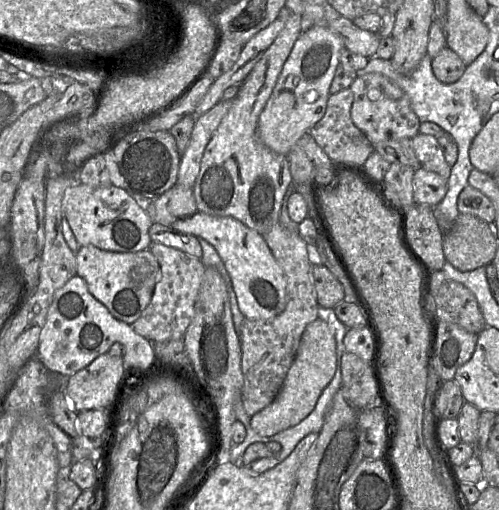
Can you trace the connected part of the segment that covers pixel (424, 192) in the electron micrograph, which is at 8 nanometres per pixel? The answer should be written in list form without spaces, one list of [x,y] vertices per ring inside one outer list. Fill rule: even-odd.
[[[424,168],[414,171],[413,199],[415,204],[427,204],[434,208],[445,197],[447,190],[447,179]]]

